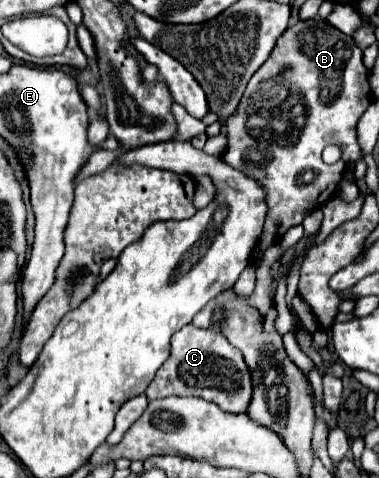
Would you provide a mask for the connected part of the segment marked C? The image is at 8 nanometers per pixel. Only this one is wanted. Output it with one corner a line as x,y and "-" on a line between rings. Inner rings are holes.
188,324
172,336
172,352
158,368
146,396
148,400
166,396
200,396
208,402
216,402
224,412
246,414
248,404
252,402
252,376
242,352
234,348
218,328
200,330

